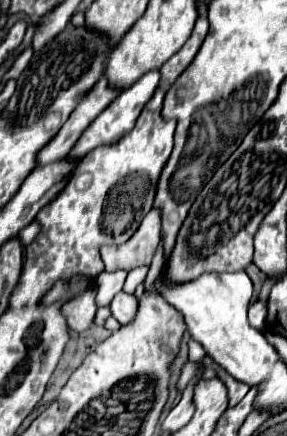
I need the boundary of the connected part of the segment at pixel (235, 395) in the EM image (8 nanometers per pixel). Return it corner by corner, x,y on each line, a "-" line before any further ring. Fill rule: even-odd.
225,372
225,374
219,374
219,378
227,384
227,390
229,390
229,406
235,406
247,392
249,392
249,386
237,382
237,380
231,380
231,376

